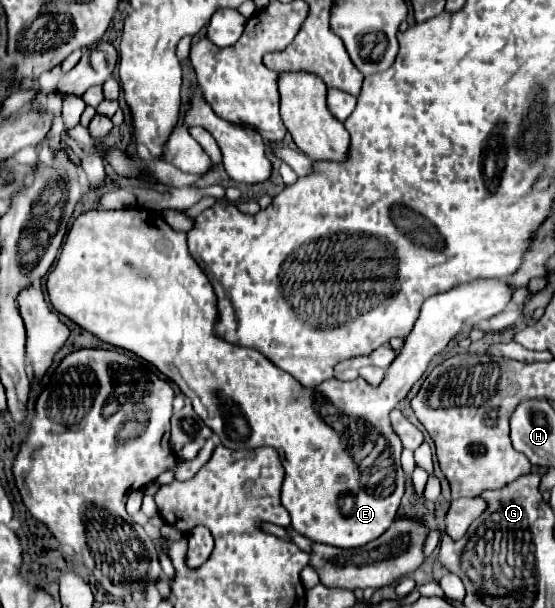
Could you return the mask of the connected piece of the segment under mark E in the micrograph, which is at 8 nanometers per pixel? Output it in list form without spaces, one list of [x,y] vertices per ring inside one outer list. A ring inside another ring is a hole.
[[[128,207],[124,210],[90,210],[80,214],[64,240],[56,266],[48,274],[46,292],[56,312],[64,314],[102,342],[134,352],[176,382],[178,388],[192,400],[194,412],[220,436],[224,446],[236,450],[240,450],[240,446],[274,446],[286,470],[282,504],[292,516],[292,526],[312,542],[336,548],[364,546],[382,536],[382,532],[388,530],[396,518],[396,510],[404,496],[406,476],[400,468],[402,444],[392,432],[388,420],[390,410],[406,398],[414,382],[424,374],[428,362],[446,348],[464,324],[474,326],[494,314],[500,314],[512,296],[512,290],[504,280],[474,280],[430,296],[422,304],[412,332],[406,336],[404,346],[396,354],[396,360],[386,368],[386,374],[378,386],[358,376],[350,382],[332,378],[308,388],[288,372],[268,362],[260,352],[228,344],[214,336],[212,324],[216,320],[216,296],[212,284],[198,264],[192,262],[186,248],[186,234],[170,228],[158,213]],[[328,416],[338,416],[340,420],[350,420],[352,424],[346,432],[336,430],[332,424],[324,424]],[[352,448],[362,448],[362,462],[352,456]]]

